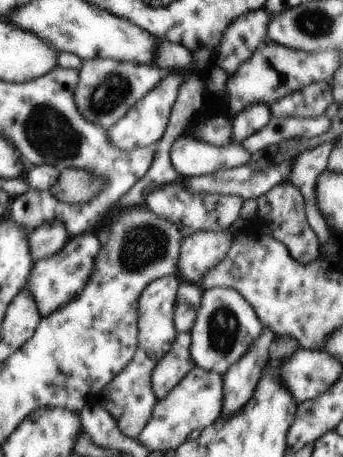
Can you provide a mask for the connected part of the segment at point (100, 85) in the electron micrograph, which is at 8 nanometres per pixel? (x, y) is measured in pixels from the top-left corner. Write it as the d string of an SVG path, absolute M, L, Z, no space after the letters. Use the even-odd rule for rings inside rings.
M89 59L84 61L80 71L80 81L75 89L76 101L81 112L95 124L103 125L107 130L122 118L123 115L133 107L147 91L151 91L163 77L166 77L173 69L159 68L157 65L135 64L127 61L116 61L115 59Z

